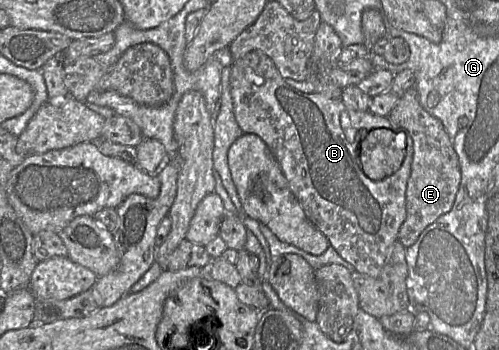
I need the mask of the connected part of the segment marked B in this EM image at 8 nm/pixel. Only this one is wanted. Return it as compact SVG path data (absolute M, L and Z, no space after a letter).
M252 51L247 53L243 57L233 61L230 68L230 85L233 98L234 113L236 121L241 130L246 134L251 133L258 135L266 143L266 145L269 147L270 151L276 158L277 162L279 163L283 174L287 179L289 188L302 206L306 217L327 237L330 246L334 248L344 260L352 264L357 272L372 277L379 276L387 262L388 256L394 243L398 240L398 234L401 225L406 219L406 188L408 179L410 177L411 164L413 159L413 143L410 136L405 139L405 145L403 146L405 158L401 167L391 176L380 181L374 181L368 178L361 169L358 159L358 146L361 140L368 134L368 132L374 129L389 129L396 135L399 135L400 132L403 130L399 130L397 127L393 126L388 117L378 116L369 111L354 111L348 108L341 101L341 99L330 98L323 93L313 92L308 94L296 90L295 88L288 85L288 83L284 80L272 59L261 51Z

